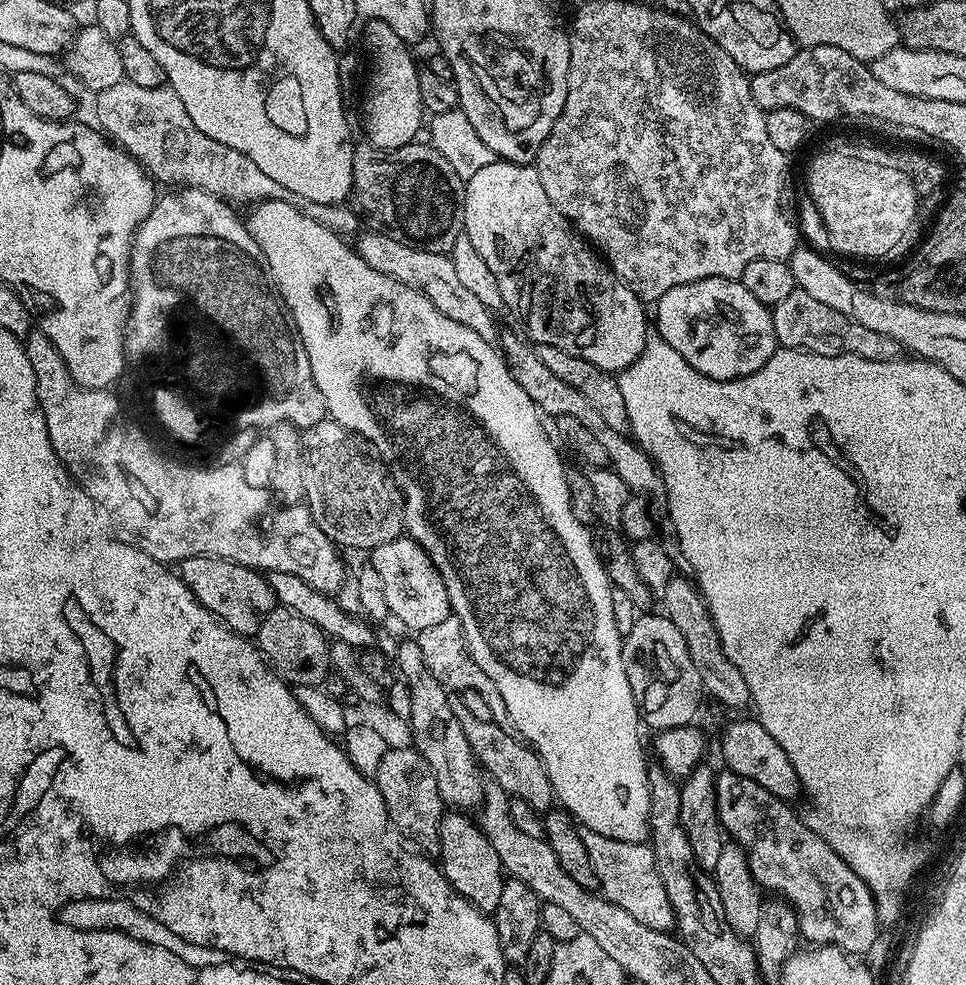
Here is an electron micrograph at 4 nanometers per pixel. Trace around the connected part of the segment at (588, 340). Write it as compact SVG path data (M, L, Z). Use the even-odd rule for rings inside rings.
M497 158L492 165L484 166L482 170L478 170L473 177L466 181L464 186L463 235L468 236L470 242L474 242L474 250L478 250L478 254L482 254L482 259L486 261L486 266L490 266L490 274L494 274L494 278L498 281L498 290L502 290L504 308L507 311L512 311L514 315L520 316L521 322L524 323L525 330L523 329L523 331L533 345L549 344L550 346L556 346L558 349L566 351L567 354L586 359L588 362L592 362L594 366L600 367L602 371L611 374L625 372L640 357L645 344L650 339L650 333L648 333L648 328L650 332L650 316L649 313L648 316L644 313L645 305L634 294L634 290L627 288L614 275L611 268L598 255L596 249L557 210L554 202L550 202L550 197L546 195L546 190L542 186L542 178L538 178L538 170L532 164L511 164L509 160Z

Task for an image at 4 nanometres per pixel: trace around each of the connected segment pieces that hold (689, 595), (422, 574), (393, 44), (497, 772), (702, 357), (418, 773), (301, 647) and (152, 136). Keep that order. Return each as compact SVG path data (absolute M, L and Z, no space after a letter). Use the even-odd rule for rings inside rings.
M680 574L673 575L672 581L662 594L662 600L665 608L663 611L668 620L674 622L674 626L678 626L678 634L686 638L686 650L690 650L690 662L694 662L698 670L705 693L728 708L745 707L747 709L752 702L750 686L746 686L746 678L742 678L738 666L734 666L734 662L726 658L726 650L722 650L722 642L718 638L718 630L714 626L712 615L708 613L704 598L693 581Z
M401 534L395 540L380 544L371 549L370 565L377 571L386 593L386 603L393 617L400 619L408 628L413 628L416 634L424 632L430 626L438 626L451 613L452 607L448 594L443 590L436 593L428 592L428 572L430 561L428 552L422 545L407 535Z
M380 19L367 20L363 26L364 42L370 60L364 100L365 137L376 148L400 149L415 141L415 135L421 124L422 127L424 124L424 111L418 91L420 70L416 68L409 45L386 22Z
M460 694L449 695L448 701L454 710L454 718L462 722L462 730L466 734L466 742L470 742L470 750L476 755L476 759L483 771L490 775L491 783L502 786L502 790L507 792L514 800L526 802L538 813L545 813L554 804L554 793L552 783L546 774L540 755L535 748L529 746L523 739L515 735L508 736L509 729L501 726L491 718L479 716L476 712L471 712L464 705L465 697ZM508 731L508 732L507 732ZM516 739L516 740L515 740Z
M702 278L698 282L686 282L682 286L674 286L674 290L666 290L666 294L662 294L662 298L655 301L654 308L656 308L656 316L654 312L654 328L655 331L656 328L660 331L657 332L659 339L670 342L670 346L674 346L674 350L678 350L678 354L682 354L682 358L686 358L686 362L690 362L690 366L694 366L694 370L698 370L698 374L706 374L706 378L737 380L743 376L754 374L754 370L766 366L766 362L774 355L778 347L769 305L758 302L758 298L754 298L754 294L750 294L750 290L746 290L746 286L742 286L739 280Z
M411 746L389 747L376 767L374 783L386 802L389 821L395 827L397 824L417 844L415 847L421 853L435 853L440 847L440 820L444 817L446 805L438 794L434 770L430 770L426 758L422 758L422 754Z
M277 606L260 623L254 637L265 661L277 676L289 686L301 684L323 685L332 667L330 662L330 640L314 622L307 621L288 608Z
M125 79L107 90L98 92L94 100L96 100L94 112L97 120L95 123L101 131L125 151L131 153L157 183L172 184L168 186L200 187L235 203L257 204L264 200L281 200L287 197L285 188L274 181L274 178L267 177L246 154L231 149L225 143L215 142L212 138L207 138L202 130L198 130L198 126L195 126L190 119L186 106L171 86L166 84L162 87L139 86Z

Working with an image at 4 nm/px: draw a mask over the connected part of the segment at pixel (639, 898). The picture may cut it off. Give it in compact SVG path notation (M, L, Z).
M586 827L580 828L580 837L582 846L586 846L586 854L590 854L594 874L598 874L598 888L604 899L614 906L622 906L626 914L634 914L638 922L659 932L668 932L676 923L676 915L670 906L670 898L666 898L666 886L662 886L662 878L658 878L651 847L647 843L618 842Z

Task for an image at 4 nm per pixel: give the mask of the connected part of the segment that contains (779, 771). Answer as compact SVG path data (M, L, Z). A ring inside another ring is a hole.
M749 718L749 720L736 720L733 724L728 724L724 728L724 733L720 736L720 756L724 759L723 767L734 774L742 774L742 778L750 778L750 782L758 782L762 790L770 790L779 800L795 801L795 796L801 795L800 779L798 774L794 774L794 766L790 766L790 758L786 758L786 750L770 738L766 726L762 726L759 720Z

